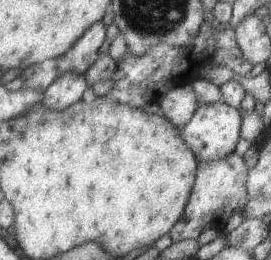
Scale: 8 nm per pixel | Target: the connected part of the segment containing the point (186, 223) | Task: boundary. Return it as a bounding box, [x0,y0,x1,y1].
[168,153,250,242]

